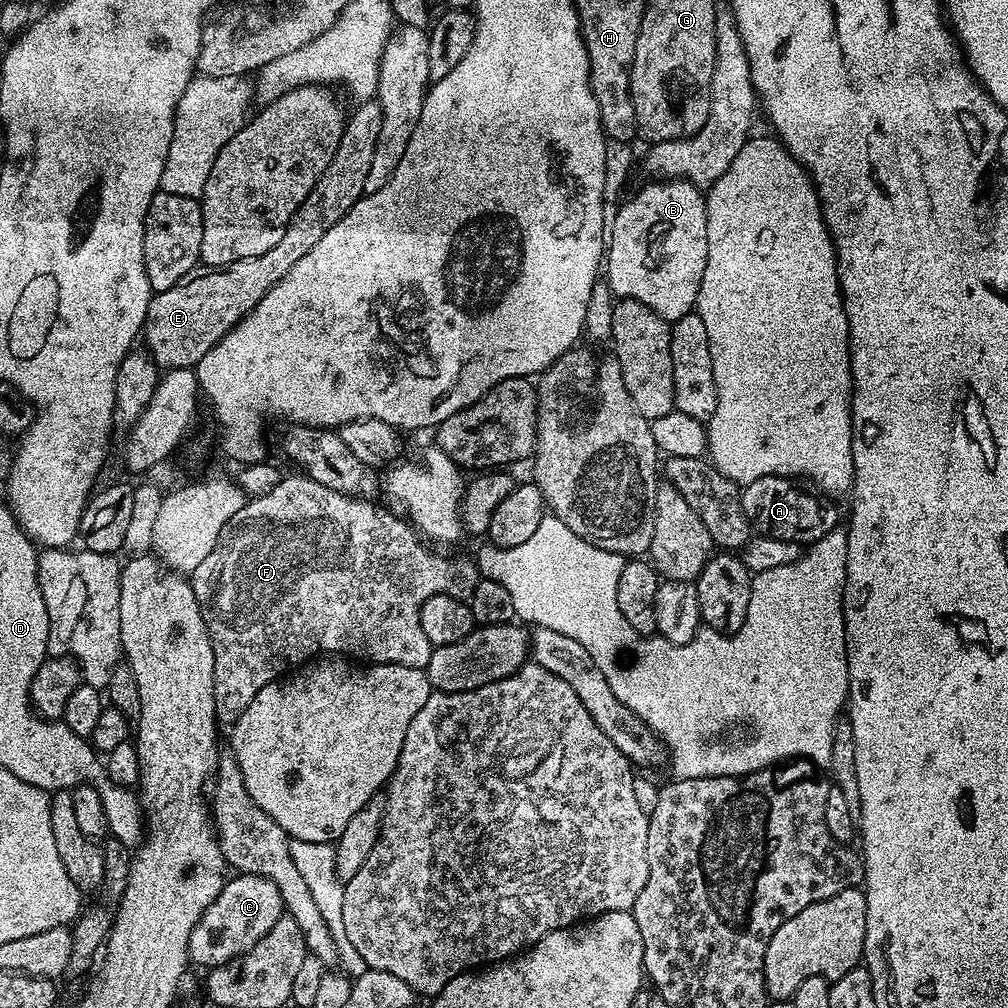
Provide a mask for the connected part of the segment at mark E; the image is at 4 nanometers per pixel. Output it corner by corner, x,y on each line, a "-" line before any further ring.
375,99
365,100
355,105
356,109
347,117
344,133
340,139
340,145
336,151
336,157
330,166
326,166
324,173
318,178
314,190
298,206
298,210
292,215
288,228
278,238
278,246
270,246
266,254
258,254
254,258
242,258
238,262
230,262
223,268
208,268
197,266
182,278
170,290
162,290
155,293
152,301
148,303
146,314
142,318
142,340
145,340
147,351
156,363
157,369
190,368
195,366
201,358
210,351
220,339
237,324
241,316
247,316
265,294
272,289
282,278
290,272
290,266
302,258
302,254
308,254
318,246
322,234
330,230
338,221
348,213
352,207
365,195
366,174
370,174
370,162
374,162
374,146
378,146
378,133
382,130
382,110

